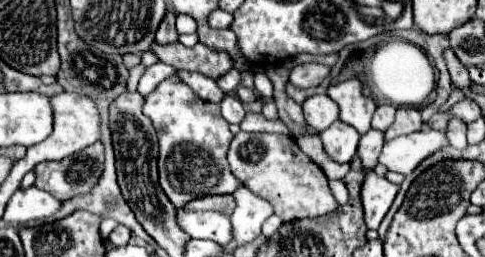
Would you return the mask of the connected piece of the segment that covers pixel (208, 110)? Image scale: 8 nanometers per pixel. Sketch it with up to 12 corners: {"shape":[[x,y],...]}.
{"shape":[[171,76],[145,96],[175,208],[233,194],[219,104]]}

